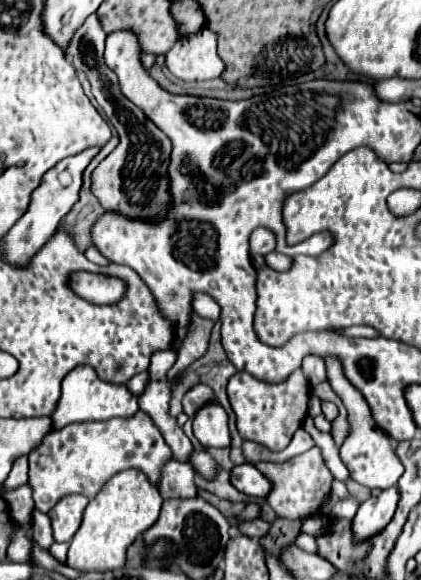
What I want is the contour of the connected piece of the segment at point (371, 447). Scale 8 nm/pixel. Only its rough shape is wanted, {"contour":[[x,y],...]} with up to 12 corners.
{"contour":[[327,359],[327,377],[343,399],[351,435],[341,459],[369,489],[403,475],[391,441],[373,425],[369,405]]}

